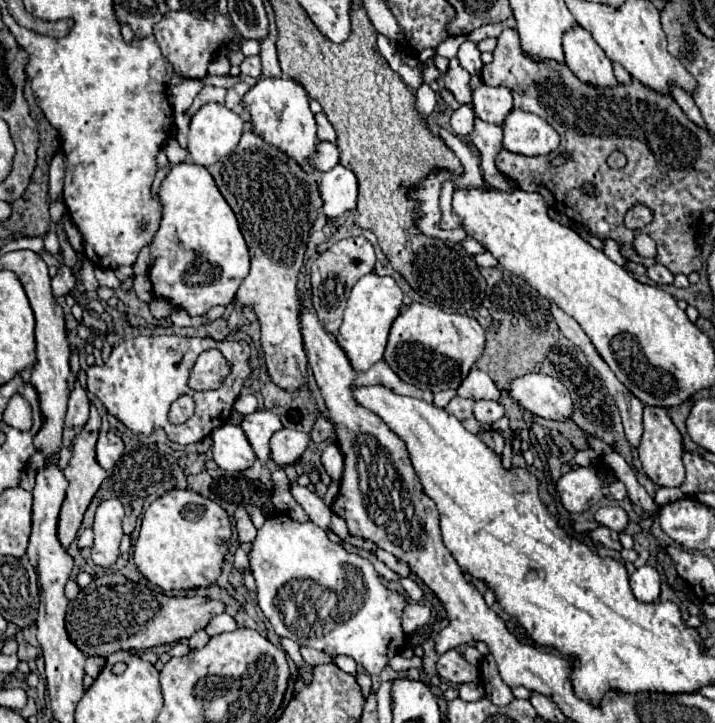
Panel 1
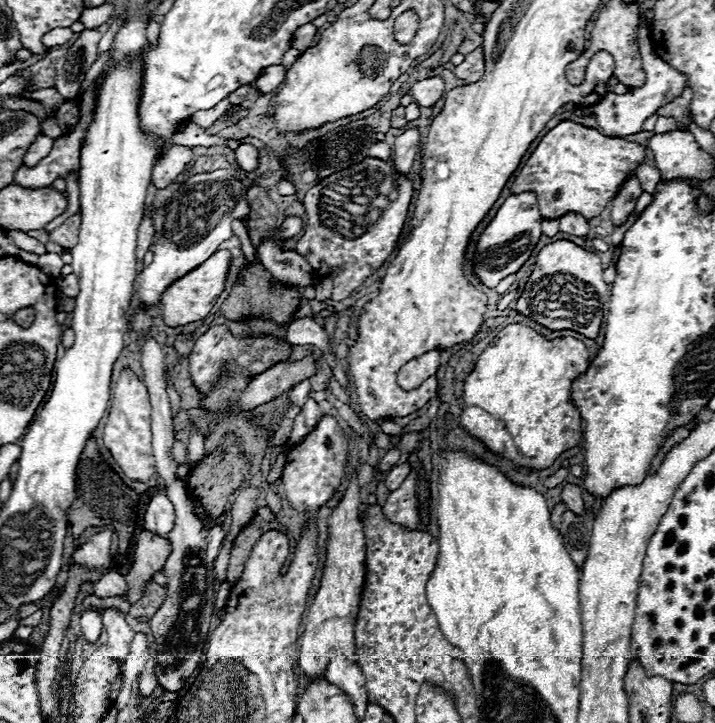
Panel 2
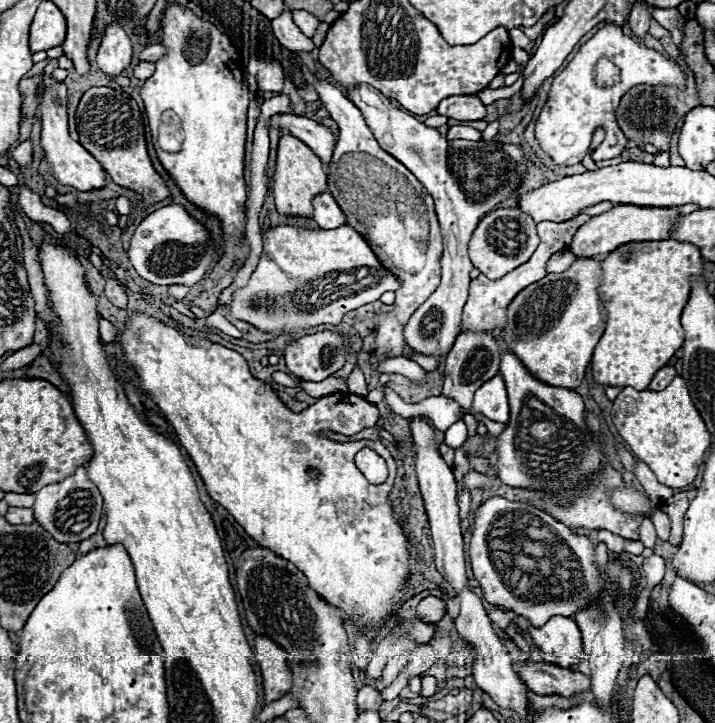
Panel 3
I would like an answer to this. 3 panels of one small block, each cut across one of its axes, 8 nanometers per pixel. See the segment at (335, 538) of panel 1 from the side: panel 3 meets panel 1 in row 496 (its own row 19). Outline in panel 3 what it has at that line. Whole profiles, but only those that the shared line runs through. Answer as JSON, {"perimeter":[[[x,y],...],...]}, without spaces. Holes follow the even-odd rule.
{"perimeter":[[[292,10],[292,18],[308,38],[312,38],[316,34],[316,28],[322,24],[314,14],[310,14],[306,10]]]}

